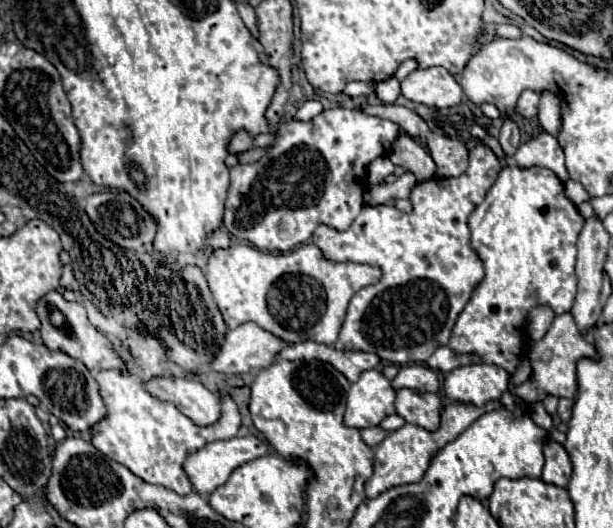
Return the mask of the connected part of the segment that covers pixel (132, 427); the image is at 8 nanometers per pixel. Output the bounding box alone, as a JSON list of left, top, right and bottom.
[90,329,240,494]

